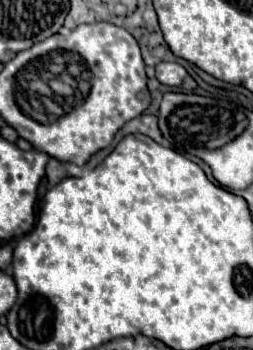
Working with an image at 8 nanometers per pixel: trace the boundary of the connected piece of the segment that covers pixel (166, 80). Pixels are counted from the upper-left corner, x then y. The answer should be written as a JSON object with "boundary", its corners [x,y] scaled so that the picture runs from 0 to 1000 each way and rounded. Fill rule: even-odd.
{"boundary":[[[628,177],[613,189],[613,217],[652,246],[715,246],[723,223],[739,217],[739,200],[700,177]]]}

